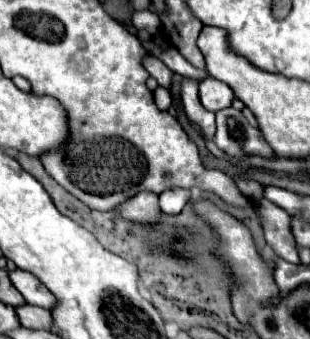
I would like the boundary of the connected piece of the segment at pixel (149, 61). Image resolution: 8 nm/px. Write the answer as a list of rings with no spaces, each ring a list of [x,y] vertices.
[[[147,56],[145,58],[145,62],[143,62],[143,66],[145,66],[145,70],[159,82],[159,86],[163,86],[163,88],[171,88],[171,70],[159,60],[159,58],[155,58],[155,56]]]

